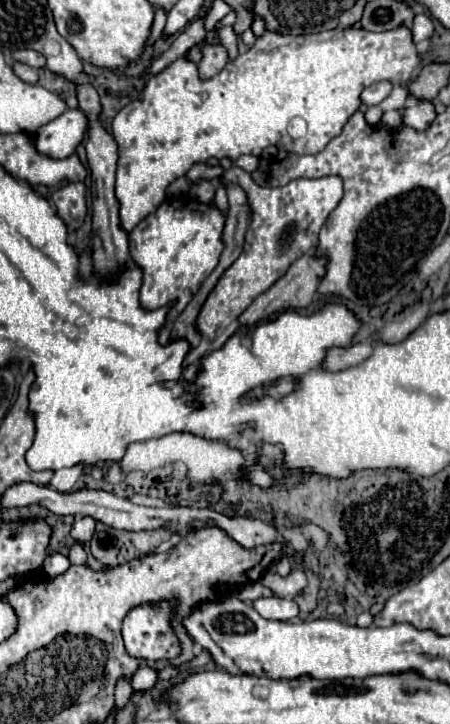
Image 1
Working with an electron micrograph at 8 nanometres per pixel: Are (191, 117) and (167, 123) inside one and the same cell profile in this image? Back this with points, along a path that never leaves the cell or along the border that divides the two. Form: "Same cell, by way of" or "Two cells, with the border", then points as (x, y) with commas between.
Same cell, by way of (179, 121)

